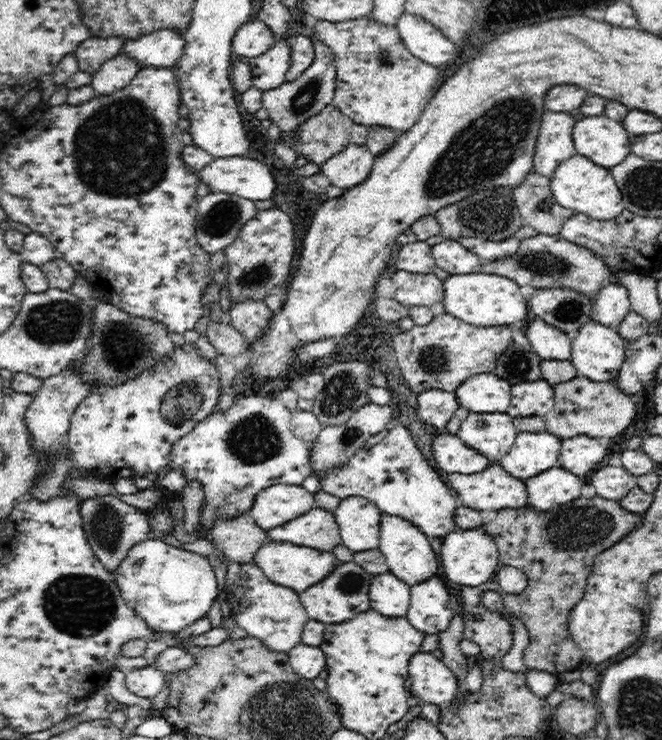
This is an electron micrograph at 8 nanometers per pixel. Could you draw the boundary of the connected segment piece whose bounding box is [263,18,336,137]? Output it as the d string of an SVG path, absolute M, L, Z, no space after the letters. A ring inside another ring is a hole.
M307 18L305 21L306 36L313 40L316 51L315 62L293 83L285 83L276 88L263 91L263 107L266 108L269 118L274 120L282 135L292 137L302 122L316 116L325 106L333 104L336 82L336 67L334 67L333 54L326 45L320 43L314 35L315 20Z

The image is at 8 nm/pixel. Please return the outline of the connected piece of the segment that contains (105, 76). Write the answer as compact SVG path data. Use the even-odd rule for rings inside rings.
M118 53L102 64L96 76L92 77L91 86L98 95L112 94L130 85L140 70L137 60L124 53Z

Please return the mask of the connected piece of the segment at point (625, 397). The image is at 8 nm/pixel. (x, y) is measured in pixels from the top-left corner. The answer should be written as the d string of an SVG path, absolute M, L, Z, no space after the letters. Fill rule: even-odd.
M576 377L568 382L561 382L553 386L554 406L543 416L546 431L556 435L560 440L569 439L578 435L586 435L595 439L616 438L618 434L628 428L636 416L636 405L632 395L618 389L614 381L591 381L586 377Z

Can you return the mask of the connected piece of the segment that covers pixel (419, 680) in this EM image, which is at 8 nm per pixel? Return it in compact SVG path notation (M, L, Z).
M422 651L414 654L408 662L408 678L411 680L411 693L420 699L421 703L437 704L444 706L452 702L452 698L458 693L458 679L452 673L449 666L444 664L432 653Z

